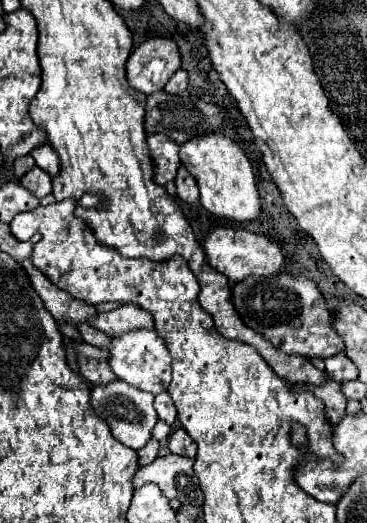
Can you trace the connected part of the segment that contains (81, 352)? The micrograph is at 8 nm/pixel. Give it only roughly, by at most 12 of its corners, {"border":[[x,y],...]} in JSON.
{"border":[[76,344],[80,374],[110,384],[116,374],[102,348]]}

